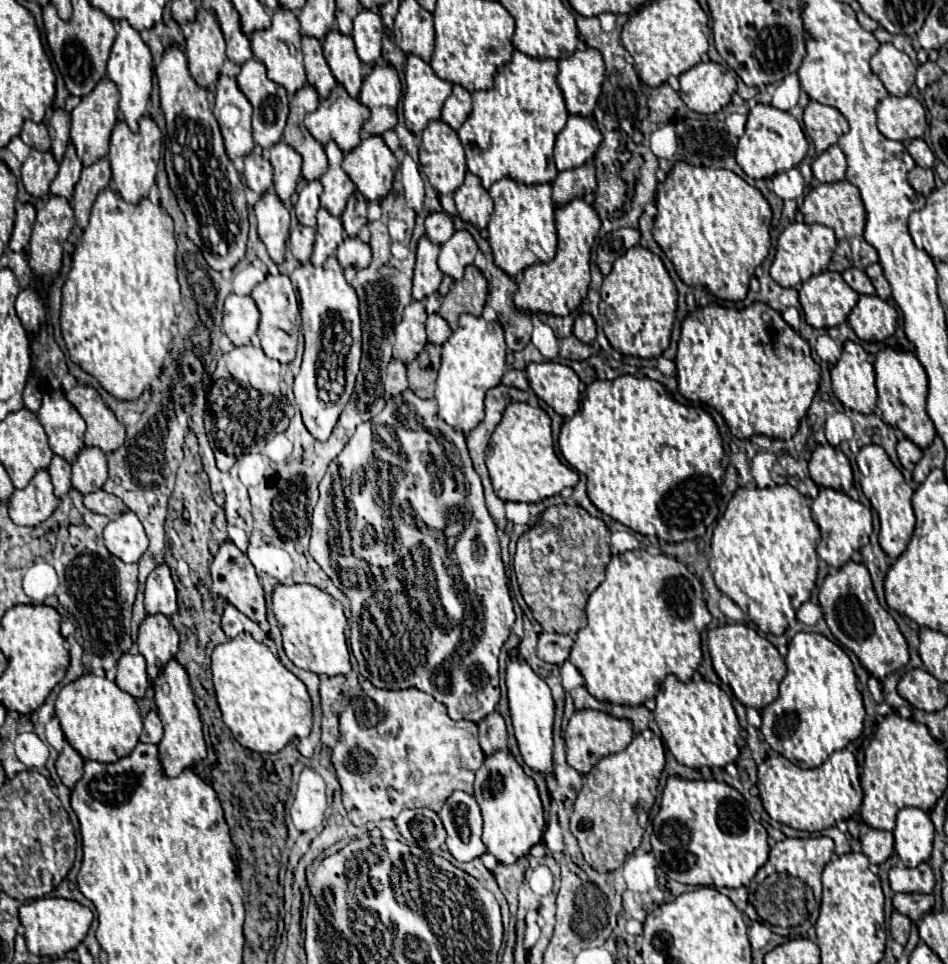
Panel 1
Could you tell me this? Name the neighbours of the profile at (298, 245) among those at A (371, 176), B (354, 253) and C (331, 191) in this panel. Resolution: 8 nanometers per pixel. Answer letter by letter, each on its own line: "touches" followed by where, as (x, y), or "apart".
A: apart
B: apart
C: apart

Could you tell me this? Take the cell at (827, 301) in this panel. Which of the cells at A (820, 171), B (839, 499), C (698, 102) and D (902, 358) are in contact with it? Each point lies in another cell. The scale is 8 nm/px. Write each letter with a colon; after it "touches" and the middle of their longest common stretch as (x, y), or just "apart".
A: apart
B: apart
C: apart
D: apart

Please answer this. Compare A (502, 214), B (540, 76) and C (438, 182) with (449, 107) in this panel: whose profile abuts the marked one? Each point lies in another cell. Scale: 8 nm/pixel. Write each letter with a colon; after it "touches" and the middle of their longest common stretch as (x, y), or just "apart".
A: apart
B: touches (469, 112)
C: touches (448, 124)

